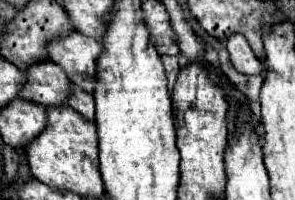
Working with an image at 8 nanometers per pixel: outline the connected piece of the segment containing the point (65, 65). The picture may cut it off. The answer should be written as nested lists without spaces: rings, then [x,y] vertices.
[[[73,32],[69,38],[61,38],[61,42],[53,42],[53,46],[49,46],[49,60],[59,64],[73,84],[93,92],[95,64],[101,50],[103,46],[99,40]]]

